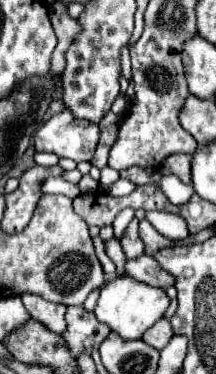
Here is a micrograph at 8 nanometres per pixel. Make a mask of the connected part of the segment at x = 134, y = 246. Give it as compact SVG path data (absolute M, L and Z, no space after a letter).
M133 217L129 227L125 229L125 235L119 239L119 243L121 243L121 247L123 247L123 251L129 259L135 259L135 257L143 255L143 247L145 247L143 241L139 239L139 235L137 235L137 223L139 221Z

